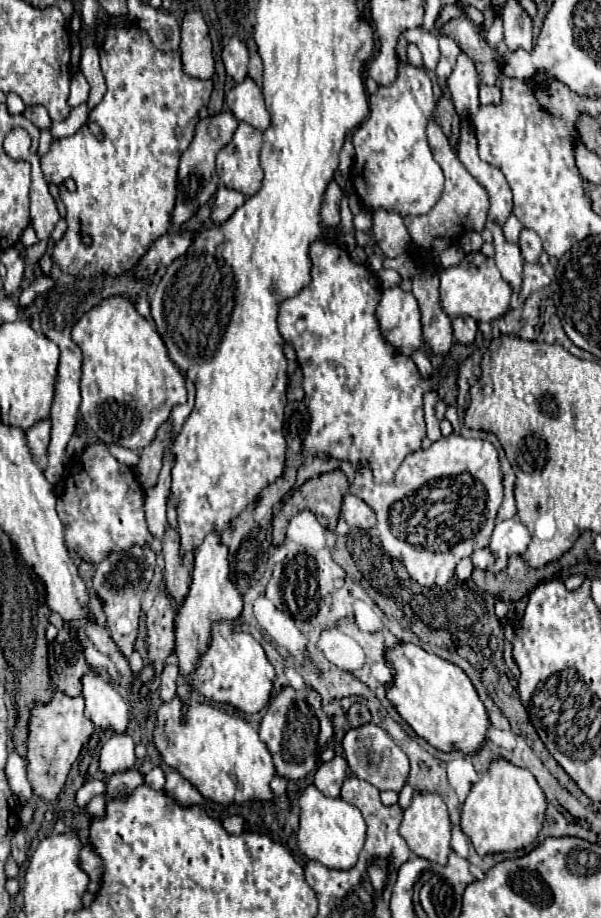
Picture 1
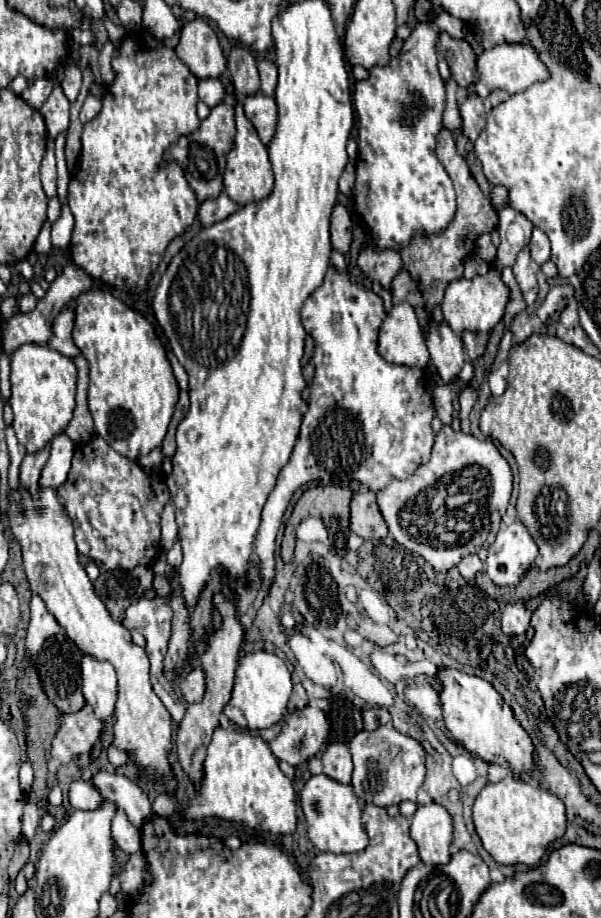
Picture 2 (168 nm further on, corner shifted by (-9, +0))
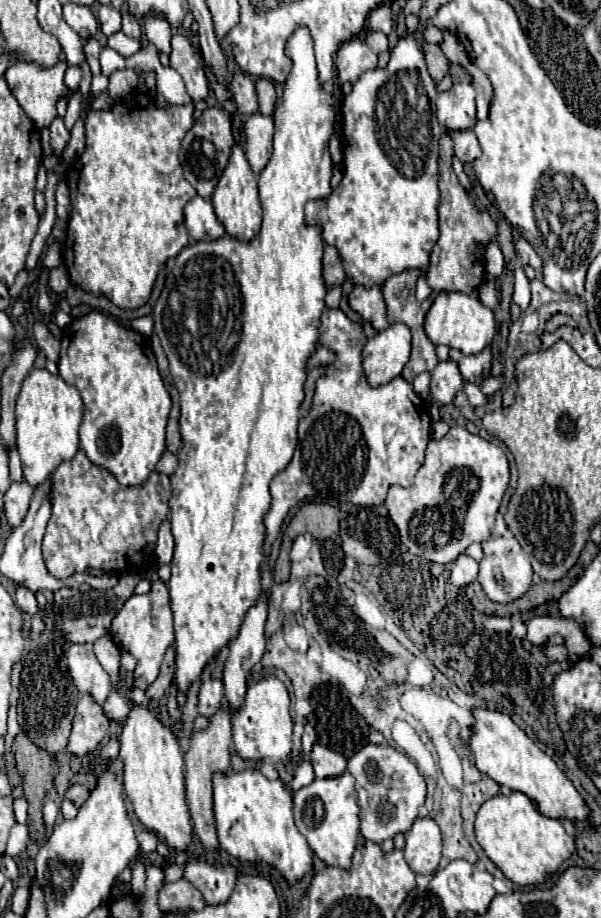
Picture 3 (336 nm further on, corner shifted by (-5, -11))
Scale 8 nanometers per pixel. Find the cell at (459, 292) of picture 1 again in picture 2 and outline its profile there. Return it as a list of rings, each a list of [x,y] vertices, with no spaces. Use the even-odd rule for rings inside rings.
[[[489,269],[485,275],[475,275],[473,279],[455,279],[445,289],[445,299],[441,303],[443,317],[449,323],[449,327],[457,333],[469,329],[469,331],[483,331],[489,333],[505,315],[505,307],[511,299],[511,289],[503,283],[501,273],[495,269]]]

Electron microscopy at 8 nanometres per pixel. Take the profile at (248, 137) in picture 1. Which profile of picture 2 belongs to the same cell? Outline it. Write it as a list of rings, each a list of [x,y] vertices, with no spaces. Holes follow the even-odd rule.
[[[237,105],[237,135],[235,135],[235,147],[227,155],[227,169],[225,169],[225,193],[235,199],[239,205],[247,205],[251,201],[261,201],[271,193],[273,187],[273,171],[271,161],[267,157],[267,147],[261,143],[255,127],[247,121],[243,115],[243,107]]]

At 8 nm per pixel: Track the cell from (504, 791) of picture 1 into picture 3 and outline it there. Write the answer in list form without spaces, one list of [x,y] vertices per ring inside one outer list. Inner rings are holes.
[[[523,792],[495,796],[487,800],[475,818],[475,836],[485,854],[515,884],[543,884],[575,852],[575,838],[569,836],[563,822],[537,812]]]

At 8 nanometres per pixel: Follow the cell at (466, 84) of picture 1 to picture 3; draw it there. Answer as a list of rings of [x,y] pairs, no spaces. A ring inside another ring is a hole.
[[[473,130],[455,132],[455,134],[453,134],[453,142],[455,142],[455,156],[457,156],[463,164],[465,164],[465,162],[473,162],[475,158],[479,158],[481,146],[479,146]]]

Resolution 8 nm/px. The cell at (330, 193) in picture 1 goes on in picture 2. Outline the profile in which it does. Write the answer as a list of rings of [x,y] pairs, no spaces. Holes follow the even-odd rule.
[[[337,203],[335,209],[333,209],[333,215],[331,215],[331,243],[341,253],[347,253],[349,245],[351,245],[351,239],[353,239],[351,215],[349,215],[347,207]]]

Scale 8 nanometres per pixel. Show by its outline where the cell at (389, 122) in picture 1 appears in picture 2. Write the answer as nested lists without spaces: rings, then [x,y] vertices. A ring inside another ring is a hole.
[[[419,23],[415,25],[411,37],[403,43],[403,49],[399,53],[397,59],[391,59],[391,63],[387,67],[373,67],[369,71],[369,79],[367,81],[357,81],[355,83],[355,111],[357,111],[357,121],[359,121],[359,137],[357,137],[357,145],[359,145],[359,159],[357,159],[357,179],[355,179],[355,189],[353,189],[353,197],[355,197],[355,209],[361,215],[369,235],[371,235],[371,243],[379,245],[379,247],[397,247],[401,249],[403,245],[409,243],[411,235],[423,231],[423,233],[439,233],[443,231],[453,215],[455,215],[455,189],[451,183],[451,177],[447,175],[447,171],[443,171],[443,165],[439,163],[437,155],[435,155],[435,137],[439,133],[439,129],[443,127],[443,111],[445,111],[445,83],[437,71],[437,53],[435,53],[435,45],[437,45],[437,33],[433,23]]]

